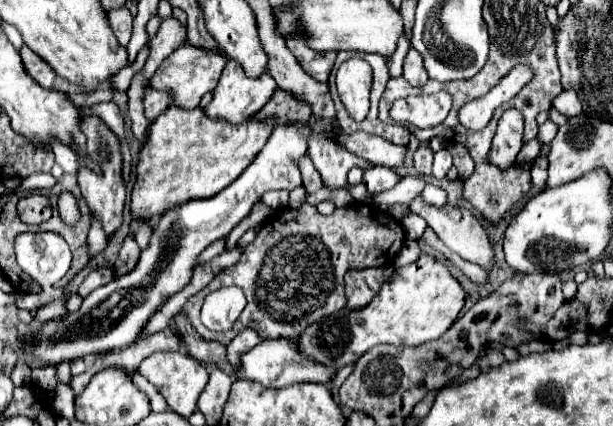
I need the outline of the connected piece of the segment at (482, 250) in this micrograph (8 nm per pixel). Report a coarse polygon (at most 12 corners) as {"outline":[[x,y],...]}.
{"outline":[[434,207],[410,211],[462,259],[494,269],[494,247],[470,209]]}

